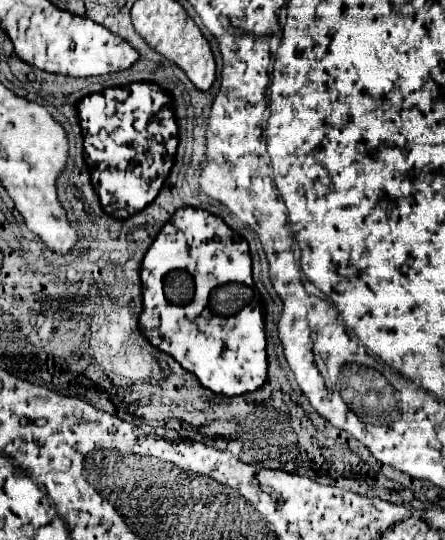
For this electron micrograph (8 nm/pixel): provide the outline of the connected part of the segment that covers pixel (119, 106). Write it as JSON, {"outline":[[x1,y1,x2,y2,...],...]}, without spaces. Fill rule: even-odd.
{"outline":[[136,82,90,94,76,104,76,112,84,136,84,162,104,212,118,220,140,212,156,198,174,164,178,126,170,96,158,84]]}

